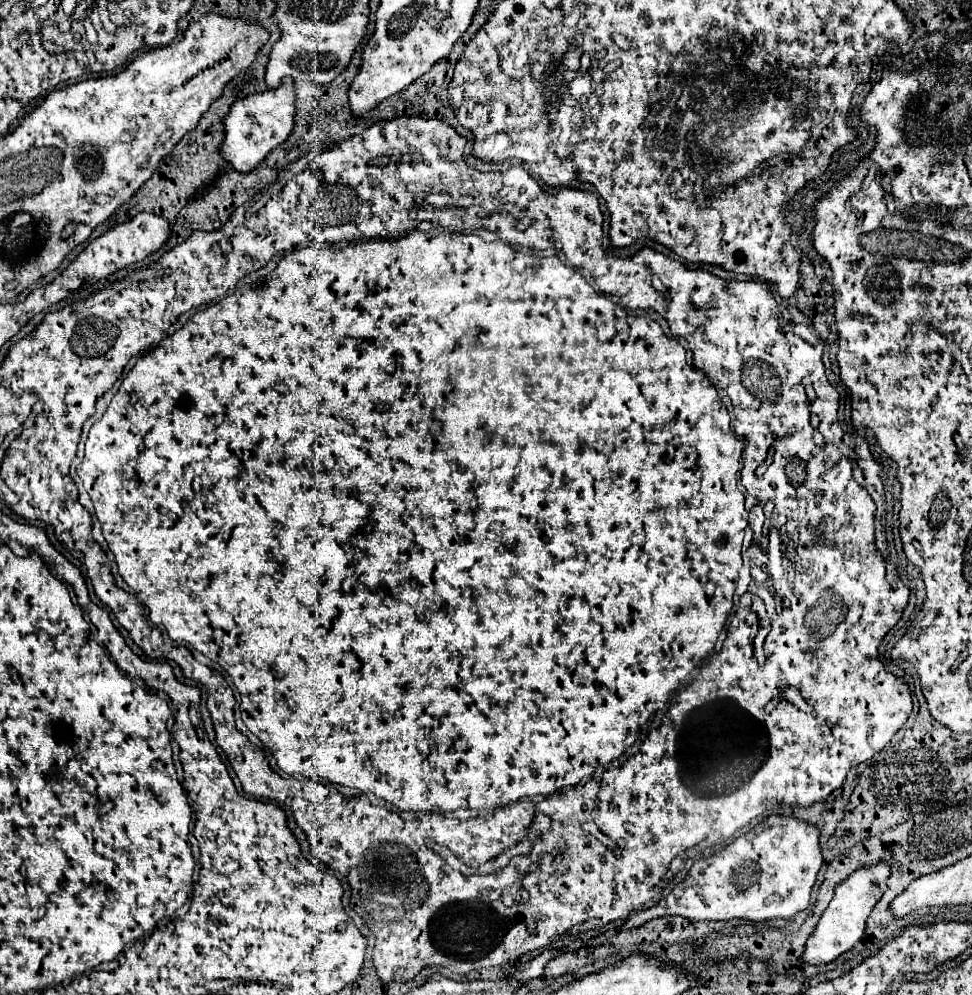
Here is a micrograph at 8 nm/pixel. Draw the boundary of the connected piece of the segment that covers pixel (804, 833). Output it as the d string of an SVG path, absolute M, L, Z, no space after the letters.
M772 815L764 823L748 831L748 835L732 841L724 851L710 855L708 859L696 861L688 877L678 883L670 897L662 903L628 917L624 929L640 927L650 919L664 915L684 915L692 921L728 921L728 919L790 919L798 911L810 905L812 885L822 865L820 851L820 829L808 821Z

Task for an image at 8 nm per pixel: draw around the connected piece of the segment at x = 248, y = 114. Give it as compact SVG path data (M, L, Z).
M284 81L278 89L268 89L234 103L226 115L226 139L222 145L224 159L228 159L228 163L232 163L232 167L240 173L254 171L276 145L288 139L294 129L294 111L296 87L292 81Z

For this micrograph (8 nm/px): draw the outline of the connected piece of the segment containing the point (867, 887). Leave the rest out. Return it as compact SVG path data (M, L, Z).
M878 861L872 867L858 869L848 879L844 879L836 887L830 905L822 913L822 919L820 919L816 931L810 935L802 961L810 963L810 965L826 965L826 963L834 961L838 955L842 955L844 951L852 949L862 939L864 929L866 929L866 919L872 913L874 905L880 901L882 893L886 891L888 877L890 877L890 865L884 861Z

